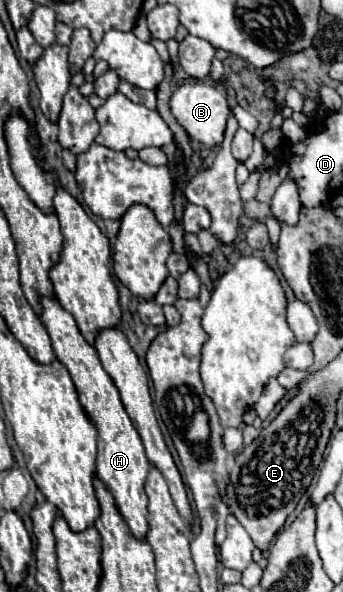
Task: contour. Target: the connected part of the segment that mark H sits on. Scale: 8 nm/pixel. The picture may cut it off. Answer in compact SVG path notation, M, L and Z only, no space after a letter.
M41 296L39 304L43 308L41 322L45 324L45 328L51 336L55 356L69 370L71 380L73 380L77 394L79 394L79 402L81 402L83 410L87 412L87 416L97 426L97 432L99 432L99 438L97 438L97 478L107 486L107 490L115 498L117 510L121 512L131 534L137 540L145 540L145 536L149 532L145 482L147 482L151 464L145 456L143 442L141 442L135 426L131 424L131 420L121 404L117 386L113 384L111 376L103 370L97 350L79 332L75 318L53 296Z

